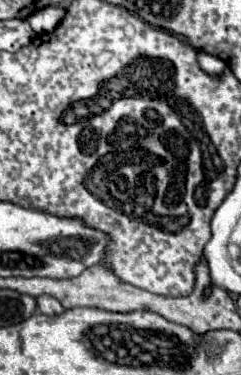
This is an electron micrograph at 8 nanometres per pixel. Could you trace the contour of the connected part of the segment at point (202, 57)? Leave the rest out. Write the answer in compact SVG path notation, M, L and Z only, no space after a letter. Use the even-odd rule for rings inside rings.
M201 52L197 56L197 60L199 60L201 70L207 72L209 76L215 76L217 78L217 76L221 76L225 72L225 62L221 62L221 58L217 58L217 56L211 56L211 54Z

